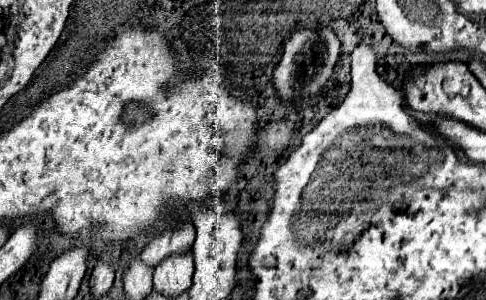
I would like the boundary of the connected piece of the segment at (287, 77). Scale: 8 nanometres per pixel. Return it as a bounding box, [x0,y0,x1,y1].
[273,28,341,102]

